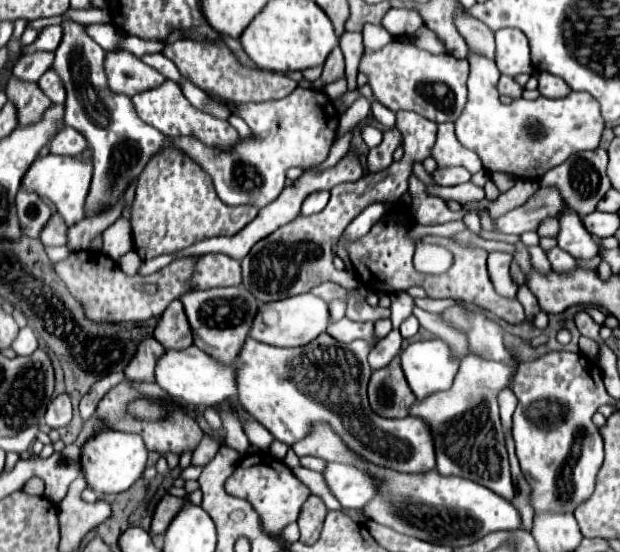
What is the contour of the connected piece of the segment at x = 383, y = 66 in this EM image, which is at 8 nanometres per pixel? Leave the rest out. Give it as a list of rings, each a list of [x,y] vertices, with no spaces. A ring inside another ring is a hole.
[[[394,37],[380,51],[364,49],[358,71],[368,77],[374,99],[390,111],[408,109],[434,123],[444,123],[456,121],[466,103],[468,61],[456,59],[452,55],[432,55],[420,49],[410,37]]]

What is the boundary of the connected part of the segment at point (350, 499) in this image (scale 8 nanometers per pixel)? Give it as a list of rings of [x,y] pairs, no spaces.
[[[328,463],[324,479],[334,497],[346,509],[366,507],[378,495],[380,487],[380,477],[376,477],[372,471],[362,471],[344,463]]]

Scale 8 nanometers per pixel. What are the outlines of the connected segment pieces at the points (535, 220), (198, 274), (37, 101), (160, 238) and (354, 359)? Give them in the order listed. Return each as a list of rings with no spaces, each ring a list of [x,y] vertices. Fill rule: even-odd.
[[[540,187],[524,205],[500,215],[494,219],[494,225],[496,225],[496,231],[498,233],[506,233],[506,235],[520,235],[524,231],[536,231],[538,229],[538,223],[544,219],[544,217],[556,217],[560,211],[564,209],[564,201],[560,197],[560,193],[554,189],[554,187]]]
[[[202,255],[196,261],[196,271],[192,275],[192,289],[204,291],[212,287],[230,287],[242,283],[240,261],[228,255]]]
[[[16,77],[10,79],[6,87],[8,101],[14,103],[16,113],[18,113],[18,125],[34,125],[42,119],[44,111],[52,107],[52,101],[44,97],[44,93],[38,89],[36,83],[22,83],[16,81]]]
[[[162,149],[150,159],[136,185],[136,199],[132,205],[132,237],[140,259],[152,259],[162,253],[184,249],[200,239],[218,235],[236,235],[254,217],[256,207],[224,205],[212,185],[212,179],[182,151]]]
[[[328,333],[296,349],[280,349],[248,339],[236,359],[238,403],[286,445],[308,437],[316,423],[328,423],[354,455],[372,465],[398,473],[432,471],[436,461],[428,425],[416,417],[384,419],[370,409],[366,397],[366,385],[372,375],[368,365],[370,351],[372,345],[364,339],[344,345]]]

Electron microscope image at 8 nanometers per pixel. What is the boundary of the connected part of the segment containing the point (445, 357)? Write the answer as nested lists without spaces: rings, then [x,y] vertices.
[[[442,339],[410,343],[402,353],[402,369],[416,399],[452,387],[458,361],[450,357],[450,349]]]

